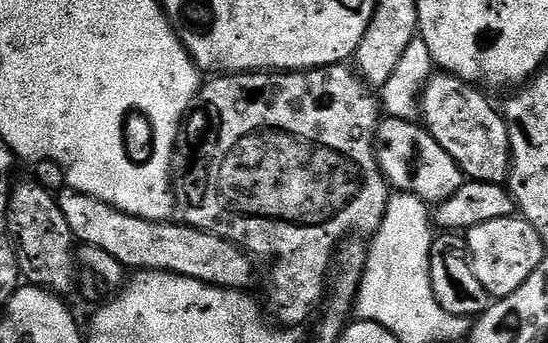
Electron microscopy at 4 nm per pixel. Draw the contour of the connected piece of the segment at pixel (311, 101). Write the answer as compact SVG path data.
M340 64L325 65L322 69L305 71L259 71L215 76L213 79L207 80L210 81L207 85L205 82L199 88L196 101L199 106L202 104L202 109L195 108L187 116L184 122L184 140L176 149L172 184L174 203L180 217L182 213L181 220L193 229L202 229L205 233L215 233L217 237L223 237L225 241L241 247L247 254L253 255L255 258L267 257L266 269L270 272L270 282L266 285L264 309L282 327L302 327L298 325L304 324L309 319L310 312L318 304L320 304L319 306L323 304L328 293L328 274L331 272L338 246L351 235L374 234L384 219L386 204L390 202L392 196L392 190L387 185L386 176L380 171L374 154L374 136L378 133L380 124L379 98L371 92L366 82L353 68L346 68L350 67Z

